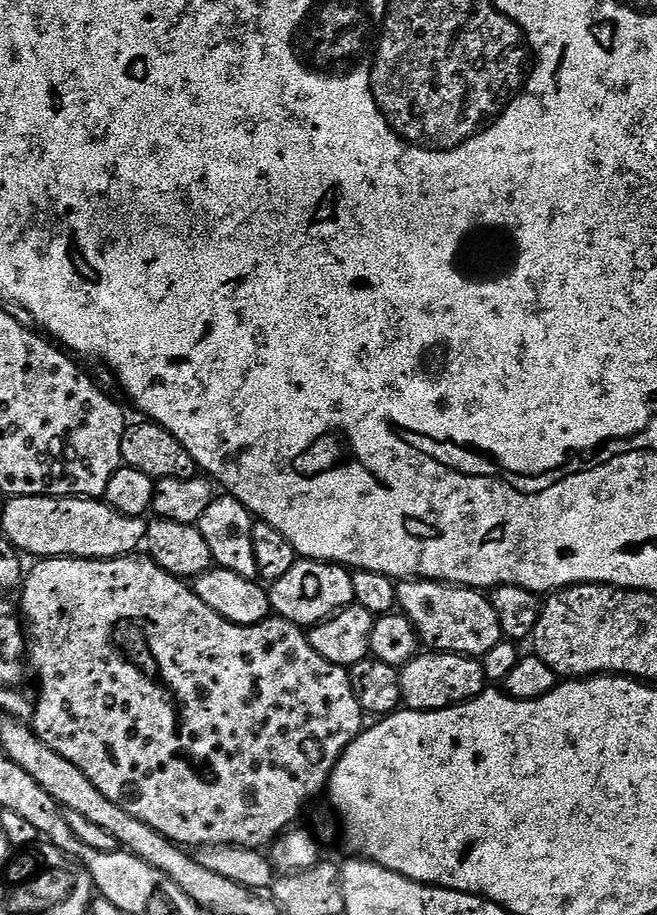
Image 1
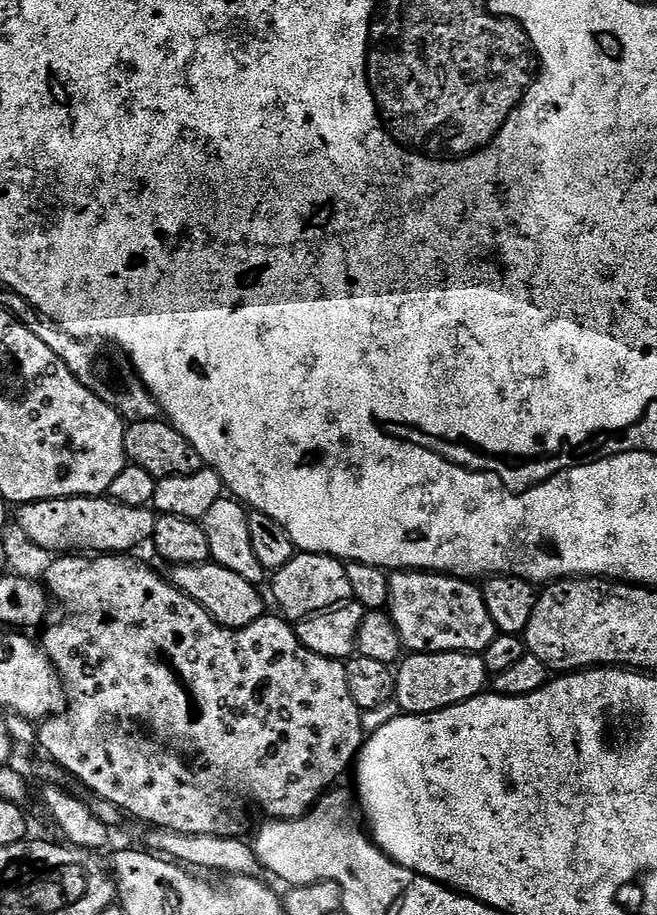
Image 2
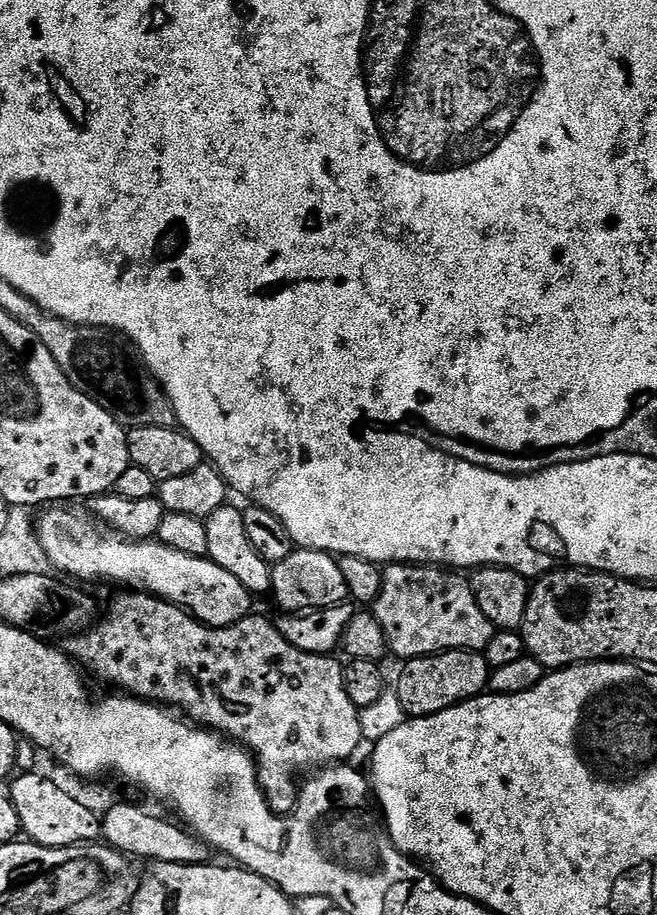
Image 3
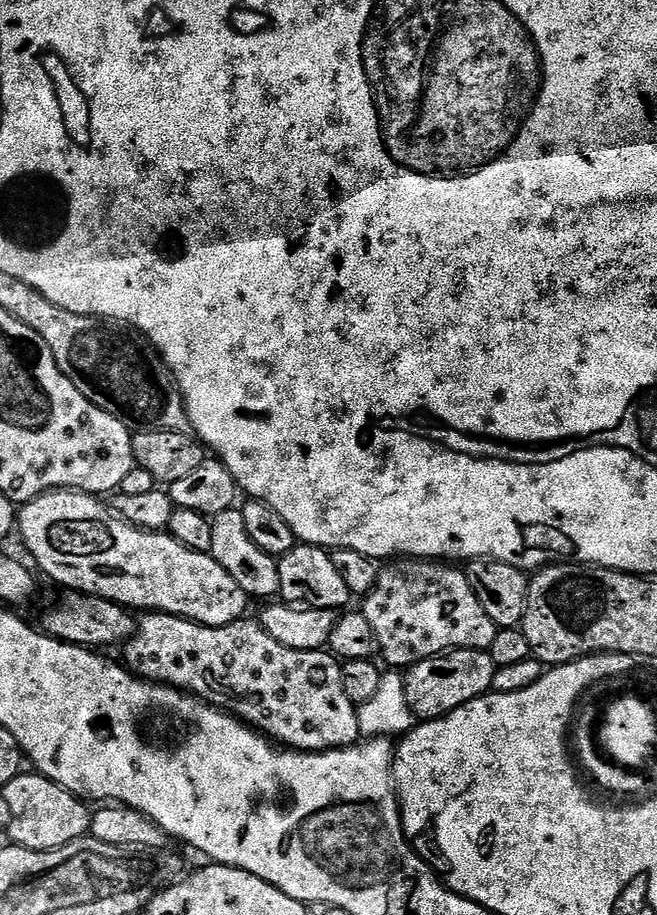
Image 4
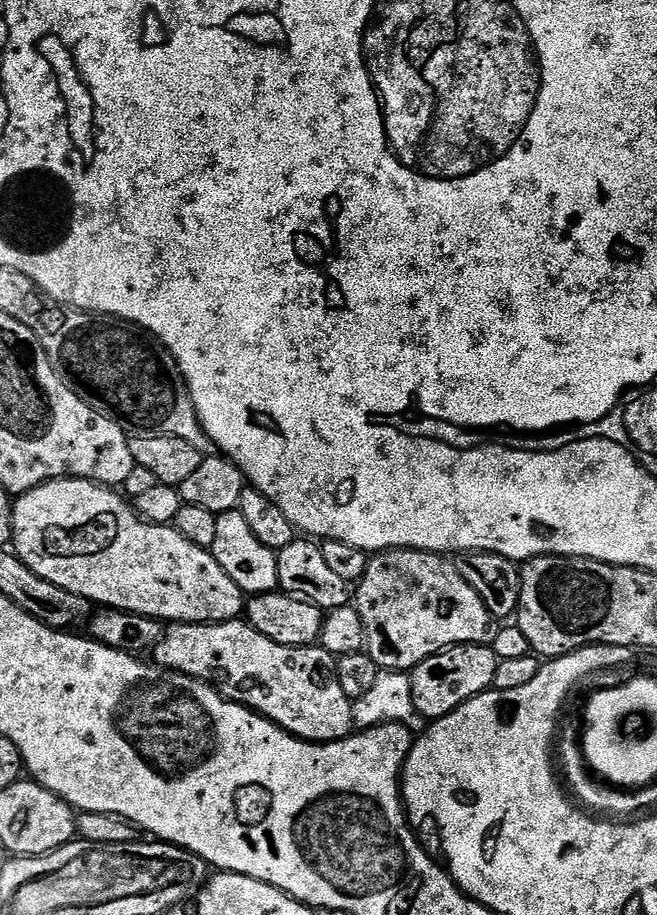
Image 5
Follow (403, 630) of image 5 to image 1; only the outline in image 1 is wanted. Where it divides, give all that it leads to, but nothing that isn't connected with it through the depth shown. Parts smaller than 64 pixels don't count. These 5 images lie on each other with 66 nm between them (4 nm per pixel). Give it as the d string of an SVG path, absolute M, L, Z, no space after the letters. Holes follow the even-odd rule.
M413 578L397 583L396 602L425 649L483 658L502 638L496 611L483 591L462 588L458 584L441 584L439 580Z

